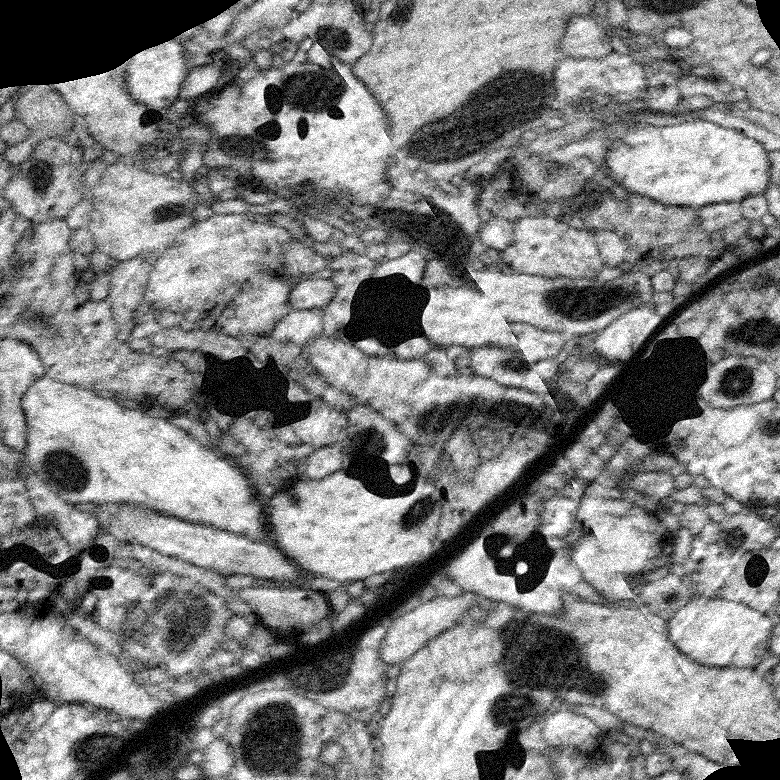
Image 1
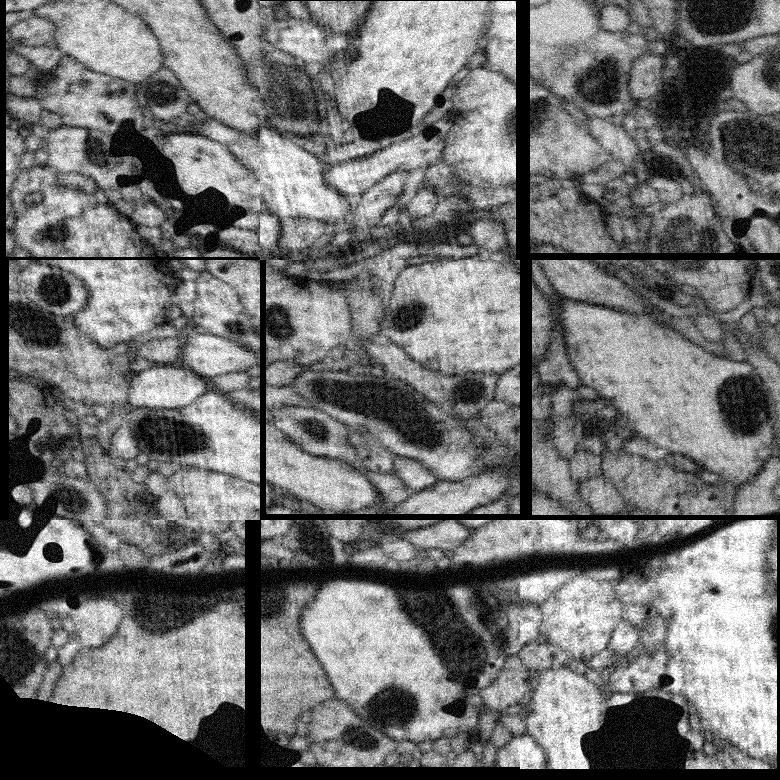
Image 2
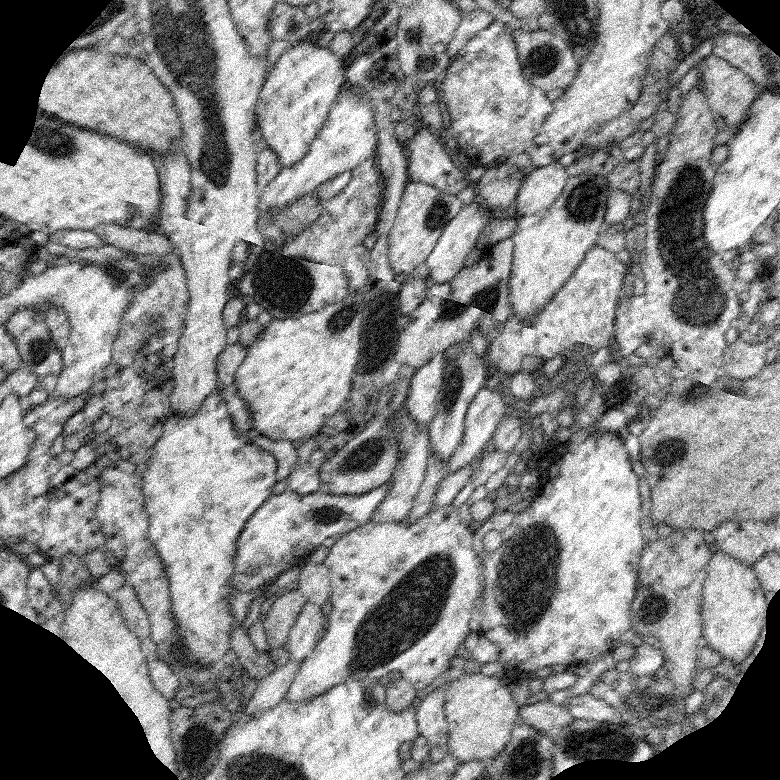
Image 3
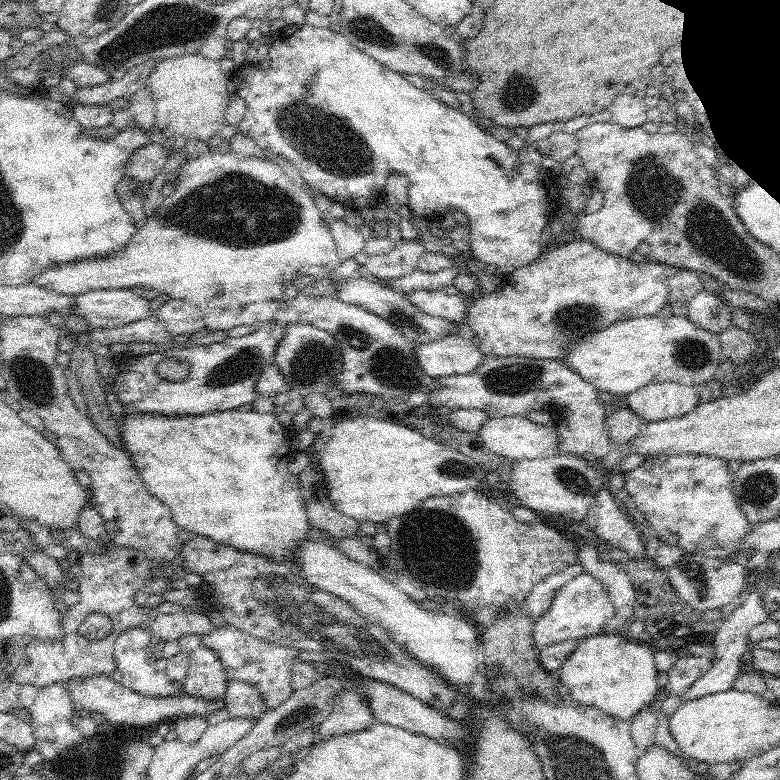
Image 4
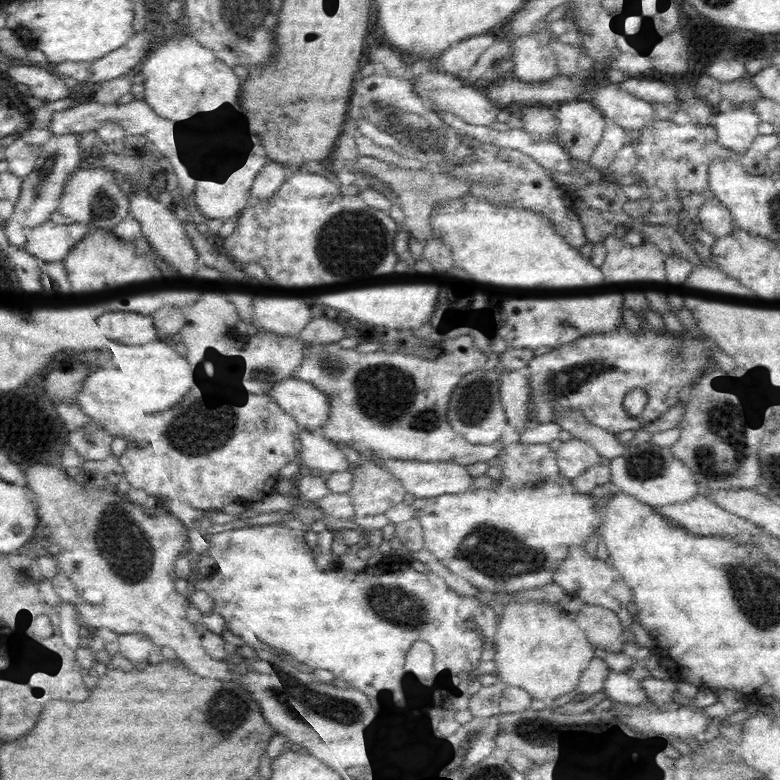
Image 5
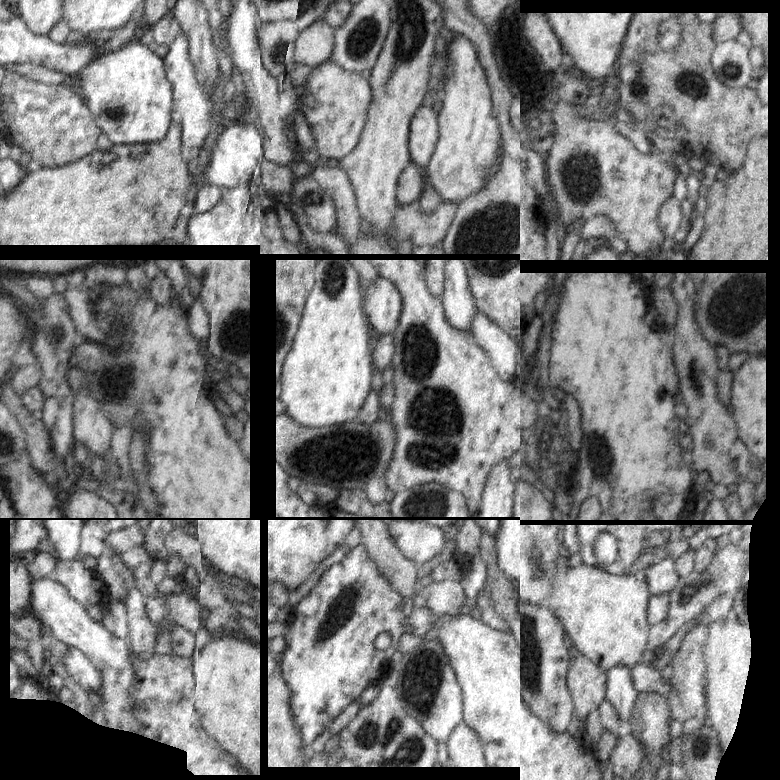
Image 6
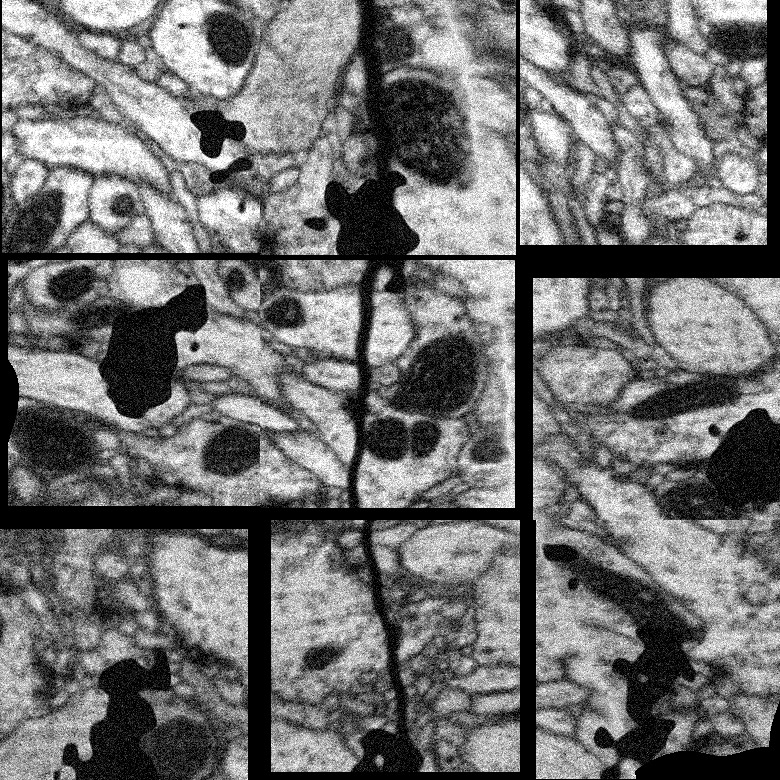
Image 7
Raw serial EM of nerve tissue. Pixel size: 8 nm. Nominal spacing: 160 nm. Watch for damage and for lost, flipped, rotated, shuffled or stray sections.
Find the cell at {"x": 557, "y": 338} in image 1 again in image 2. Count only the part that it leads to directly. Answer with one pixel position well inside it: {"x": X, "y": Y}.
{"x": 316, "y": 433}

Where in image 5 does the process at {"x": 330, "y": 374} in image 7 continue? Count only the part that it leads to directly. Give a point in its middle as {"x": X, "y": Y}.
{"x": 283, "y": 311}

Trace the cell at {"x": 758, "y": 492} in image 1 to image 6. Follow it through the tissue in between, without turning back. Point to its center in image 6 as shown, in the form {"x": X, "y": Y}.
{"x": 336, "y": 103}

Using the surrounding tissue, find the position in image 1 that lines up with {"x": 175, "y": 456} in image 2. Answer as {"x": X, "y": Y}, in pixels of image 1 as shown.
{"x": 612, "y": 277}

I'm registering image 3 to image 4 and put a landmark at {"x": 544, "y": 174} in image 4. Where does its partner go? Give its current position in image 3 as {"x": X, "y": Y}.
{"x": 631, "y": 391}

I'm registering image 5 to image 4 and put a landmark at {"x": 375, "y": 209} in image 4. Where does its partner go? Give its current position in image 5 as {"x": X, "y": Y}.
{"x": 381, "y": 552}

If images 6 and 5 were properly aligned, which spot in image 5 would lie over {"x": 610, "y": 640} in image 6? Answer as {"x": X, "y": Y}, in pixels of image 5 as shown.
{"x": 556, "y": 650}

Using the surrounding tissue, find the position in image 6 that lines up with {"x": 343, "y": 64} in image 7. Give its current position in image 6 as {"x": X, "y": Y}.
{"x": 100, "y": 230}

